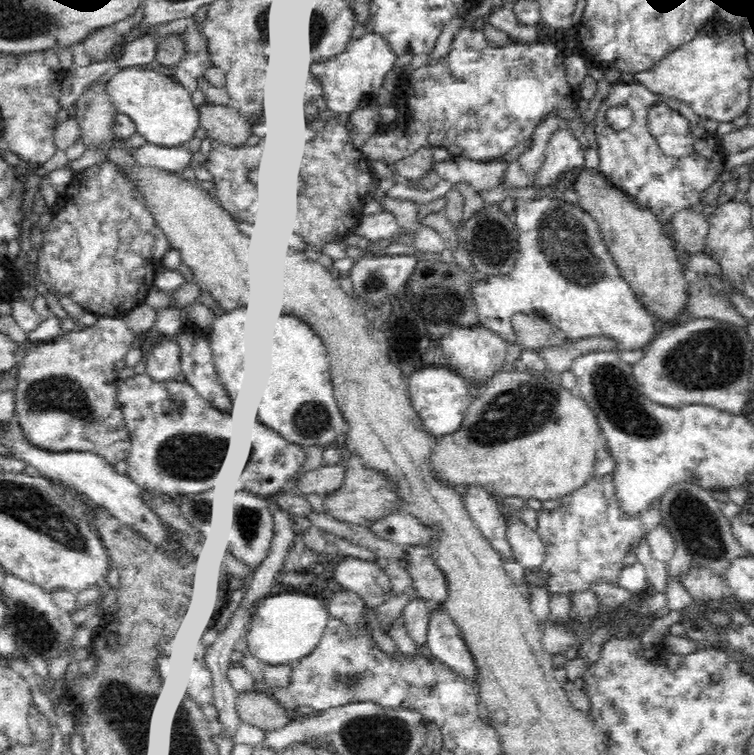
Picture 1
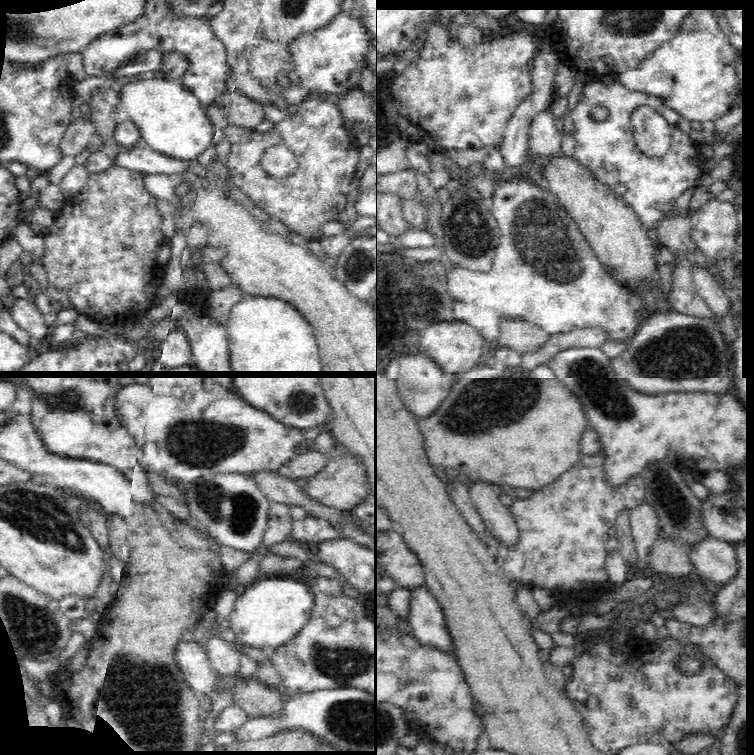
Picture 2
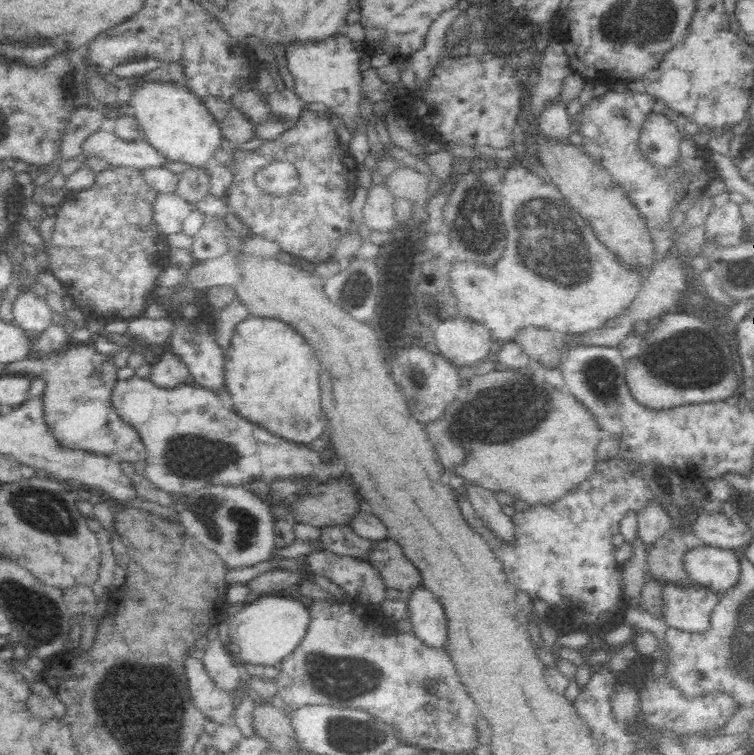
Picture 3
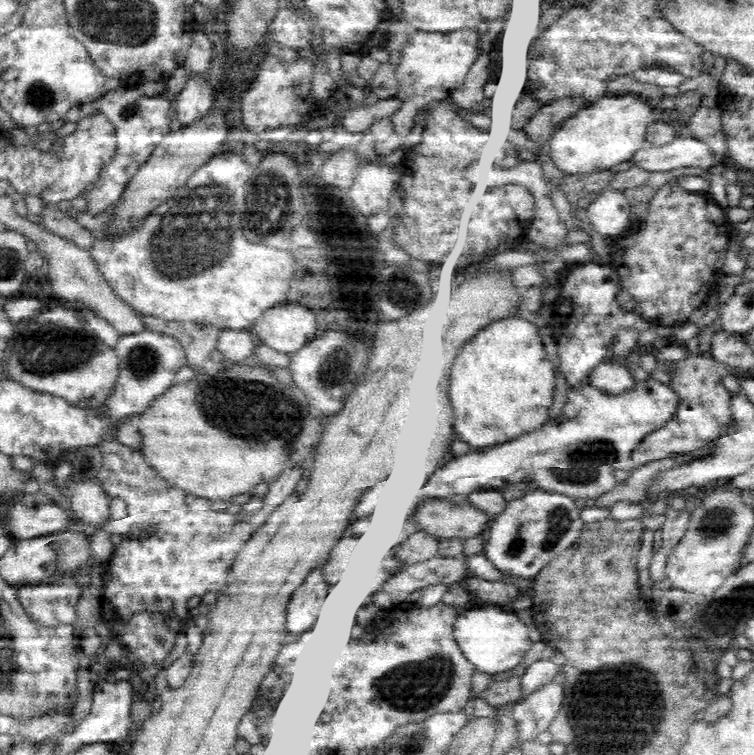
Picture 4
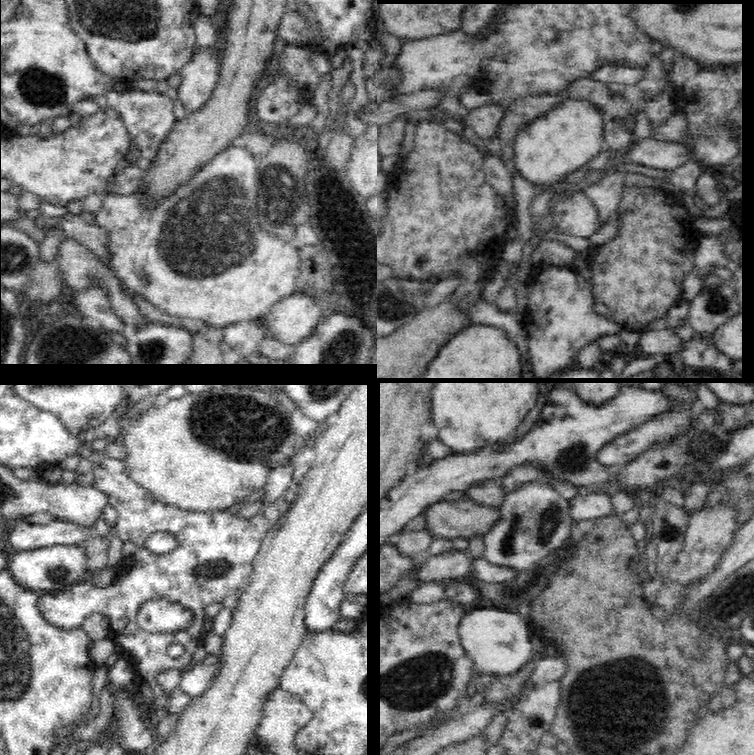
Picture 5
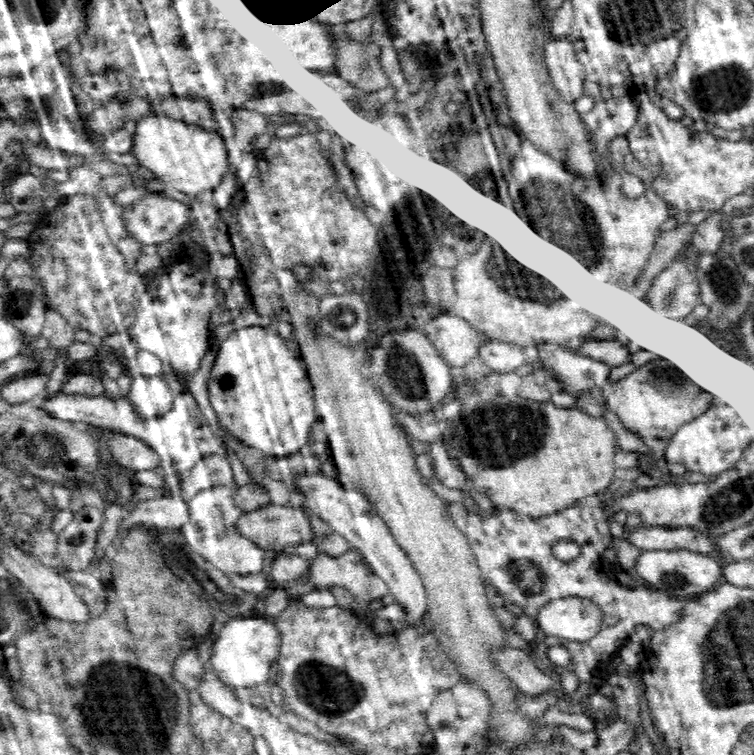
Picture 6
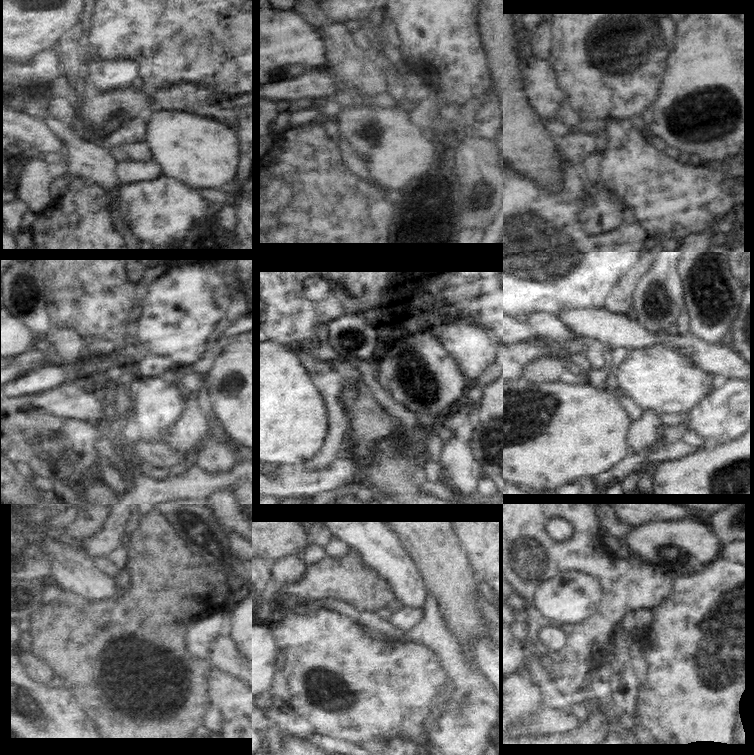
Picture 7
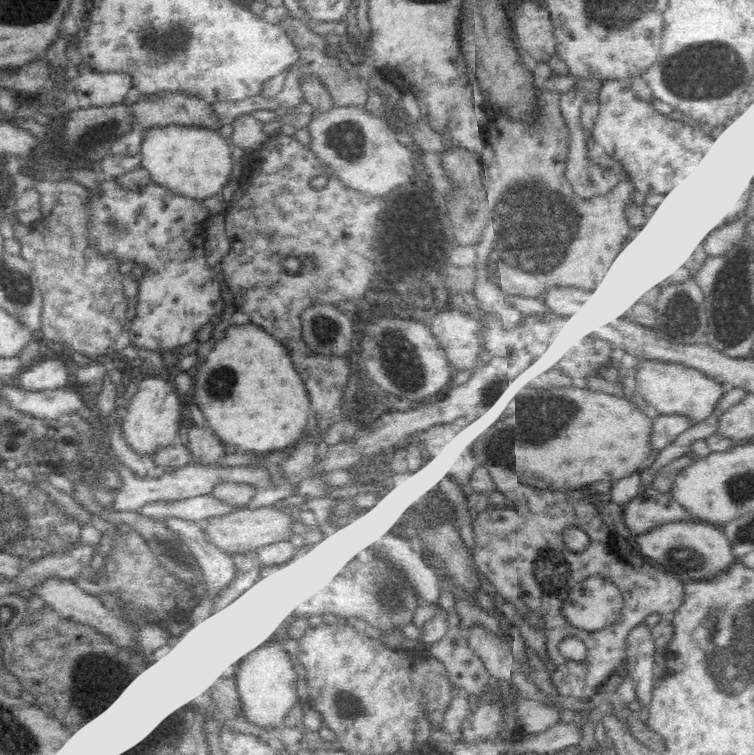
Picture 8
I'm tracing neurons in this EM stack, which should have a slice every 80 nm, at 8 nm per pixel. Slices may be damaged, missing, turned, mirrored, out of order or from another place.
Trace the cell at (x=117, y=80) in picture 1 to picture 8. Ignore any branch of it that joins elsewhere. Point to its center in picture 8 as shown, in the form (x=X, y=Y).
(x=196, y=163)

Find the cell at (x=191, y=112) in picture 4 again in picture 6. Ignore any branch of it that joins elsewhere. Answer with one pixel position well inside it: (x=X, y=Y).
(x=567, y=74)

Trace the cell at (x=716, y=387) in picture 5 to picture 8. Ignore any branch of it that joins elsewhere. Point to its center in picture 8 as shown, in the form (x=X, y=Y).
(x=50, y=374)

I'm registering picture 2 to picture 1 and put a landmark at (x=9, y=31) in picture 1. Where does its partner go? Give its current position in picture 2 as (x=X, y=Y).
(x=17, y=37)

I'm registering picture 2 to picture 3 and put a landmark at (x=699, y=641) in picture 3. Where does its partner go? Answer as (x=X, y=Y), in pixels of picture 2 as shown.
(x=694, y=630)

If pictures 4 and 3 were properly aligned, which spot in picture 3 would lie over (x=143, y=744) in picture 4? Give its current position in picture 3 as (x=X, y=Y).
(x=589, y=746)

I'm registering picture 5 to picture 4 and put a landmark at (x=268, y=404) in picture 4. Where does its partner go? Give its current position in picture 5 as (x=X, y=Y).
(x=258, y=417)

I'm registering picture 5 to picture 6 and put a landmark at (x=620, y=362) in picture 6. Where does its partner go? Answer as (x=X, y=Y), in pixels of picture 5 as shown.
(x=122, y=334)

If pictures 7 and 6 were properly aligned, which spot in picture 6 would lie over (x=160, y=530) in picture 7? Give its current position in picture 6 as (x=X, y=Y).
(x=141, y=557)

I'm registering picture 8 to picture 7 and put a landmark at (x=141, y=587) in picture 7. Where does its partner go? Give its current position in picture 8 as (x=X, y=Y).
(x=117, y=604)

